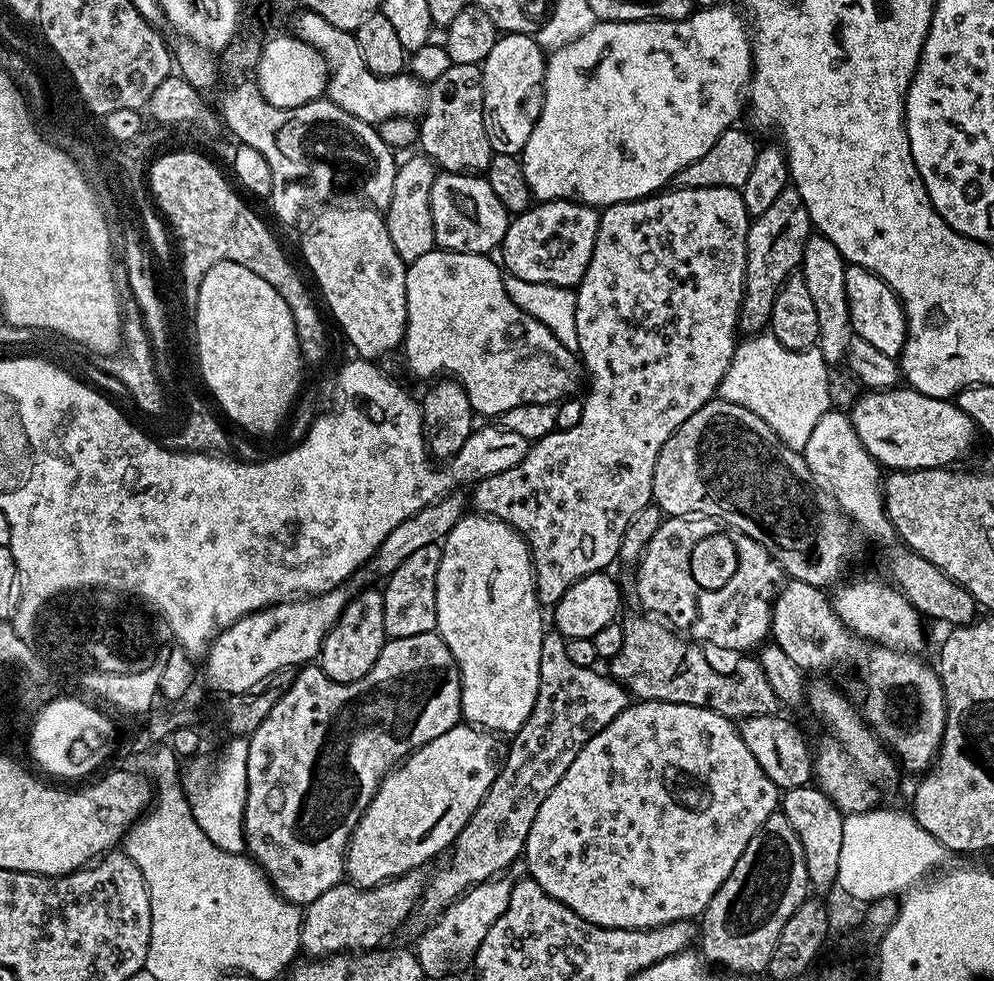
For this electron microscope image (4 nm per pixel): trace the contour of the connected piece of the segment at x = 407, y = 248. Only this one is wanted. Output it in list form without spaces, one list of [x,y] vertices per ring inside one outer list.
[[[415,155],[405,164],[403,161],[397,167],[390,202],[386,209],[390,242],[407,265],[414,263],[418,258],[422,258],[422,254],[433,251],[437,247],[434,238],[434,218],[430,218],[430,190],[434,186],[438,168],[427,156]]]

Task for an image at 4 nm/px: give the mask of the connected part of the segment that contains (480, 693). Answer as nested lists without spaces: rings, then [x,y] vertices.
[[[465,514],[450,530],[450,534],[442,541],[442,562],[438,566],[438,578],[436,579],[436,631],[446,642],[450,654],[454,654],[454,662],[460,671],[460,714],[467,723],[485,729],[493,734],[508,732],[515,734],[520,727],[530,718],[530,710],[534,710],[534,702],[538,698],[538,662],[542,662],[542,642],[546,625],[542,613],[540,599],[536,596],[536,577],[532,571],[532,553],[528,550],[528,544],[524,537],[516,532],[510,525],[496,517],[487,514]]]

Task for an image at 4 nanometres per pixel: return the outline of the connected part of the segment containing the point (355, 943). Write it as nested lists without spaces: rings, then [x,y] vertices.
[[[419,871],[407,872],[374,888],[361,888],[351,882],[341,882],[326,890],[326,894],[318,894],[318,898],[314,898],[314,902],[303,909],[301,949],[308,954],[360,954],[365,950],[379,949],[380,940],[386,939],[407,916],[411,917],[415,913],[426,883],[425,877],[420,875]]]

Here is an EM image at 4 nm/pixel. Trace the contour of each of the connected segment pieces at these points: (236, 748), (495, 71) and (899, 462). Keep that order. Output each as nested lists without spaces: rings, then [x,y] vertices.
[[[247,739],[232,740],[220,752],[212,772],[204,776],[204,768],[200,764],[192,764],[188,773],[183,773],[182,787],[188,799],[190,810],[194,814],[194,822],[202,826],[202,834],[218,846],[218,850],[240,852],[244,842],[244,811],[246,810],[246,794],[248,779],[246,778],[246,758],[248,757]]]
[[[505,33],[484,60],[483,116],[487,138],[494,154],[519,155],[533,133],[544,105],[544,80],[547,57],[535,37],[529,33]]]
[[[907,386],[868,390],[863,394],[850,411],[852,426],[862,446],[885,469],[947,468],[963,458],[972,439],[978,436],[972,419],[951,399],[939,400]]]

